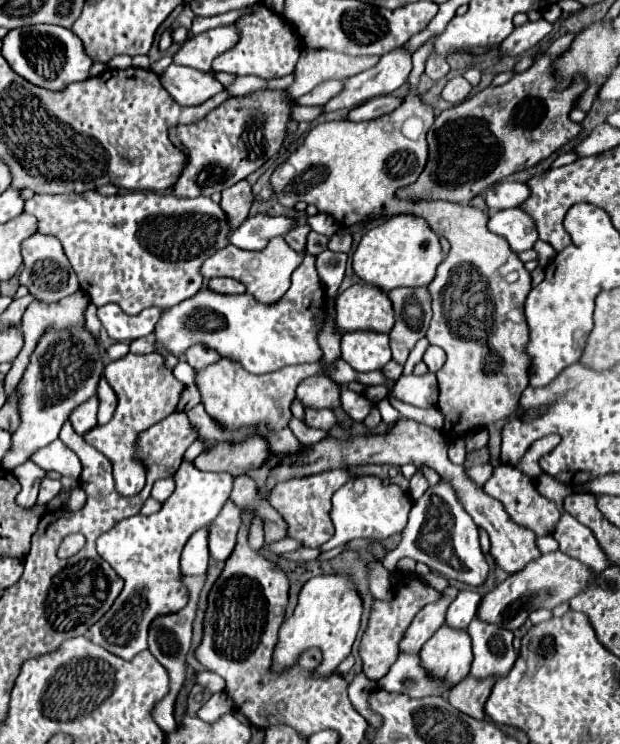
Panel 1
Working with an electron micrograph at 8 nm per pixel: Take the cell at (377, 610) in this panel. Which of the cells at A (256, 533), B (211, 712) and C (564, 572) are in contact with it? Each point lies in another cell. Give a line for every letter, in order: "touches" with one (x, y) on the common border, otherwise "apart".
A: apart
B: apart
C: apart

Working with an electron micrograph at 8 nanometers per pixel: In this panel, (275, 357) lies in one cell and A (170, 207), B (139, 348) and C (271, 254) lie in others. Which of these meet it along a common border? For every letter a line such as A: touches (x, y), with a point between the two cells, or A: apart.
A: touches (181, 300)
B: touches (154, 341)
C: touches (286, 291)

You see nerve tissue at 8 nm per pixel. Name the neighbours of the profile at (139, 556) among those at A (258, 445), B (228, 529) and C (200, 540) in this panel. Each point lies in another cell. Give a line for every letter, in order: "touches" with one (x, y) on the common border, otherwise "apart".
A: touches (210, 471)
B: touches (218, 513)
C: touches (184, 545)

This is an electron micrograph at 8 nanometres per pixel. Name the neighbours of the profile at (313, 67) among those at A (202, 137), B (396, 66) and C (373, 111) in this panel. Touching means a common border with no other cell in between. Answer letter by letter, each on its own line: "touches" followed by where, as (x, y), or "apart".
A: touches (287, 96)
B: touches (363, 70)
C: apart

